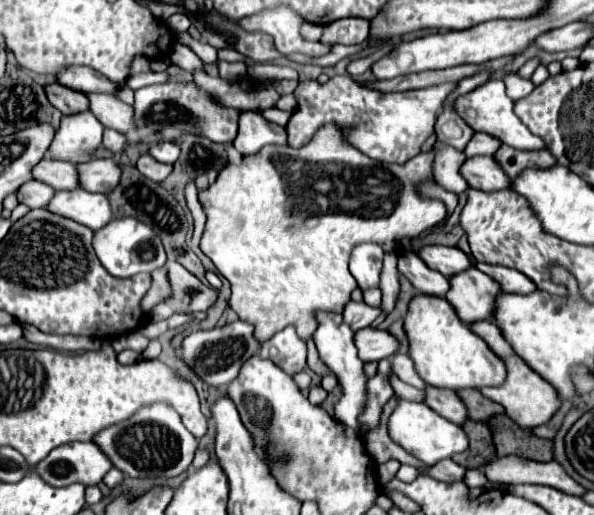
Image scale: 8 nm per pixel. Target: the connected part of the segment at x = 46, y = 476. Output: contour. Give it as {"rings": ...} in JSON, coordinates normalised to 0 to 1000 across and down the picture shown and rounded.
{"rings":[[[155,856],[101,864],[57,907],[57,915],[88,946],[111,946],[121,938],[165,942],[185,911],[185,891]]]}

